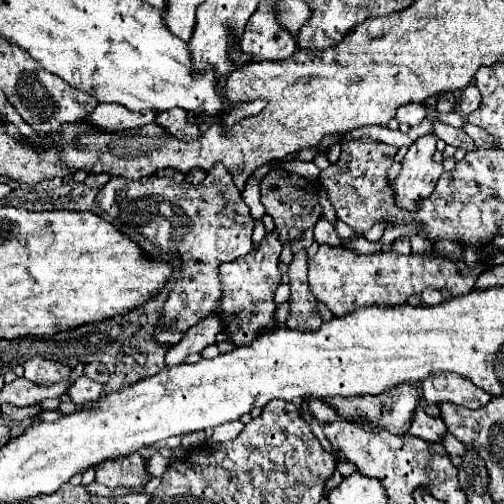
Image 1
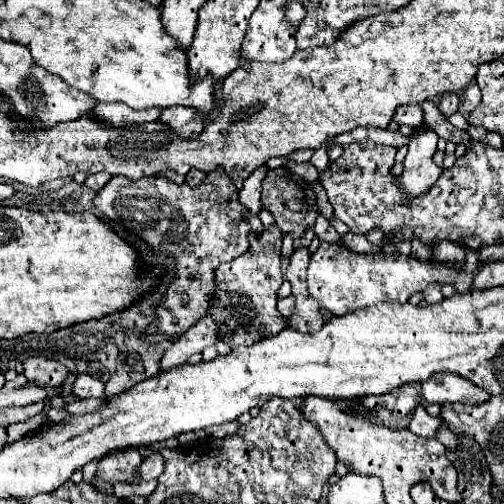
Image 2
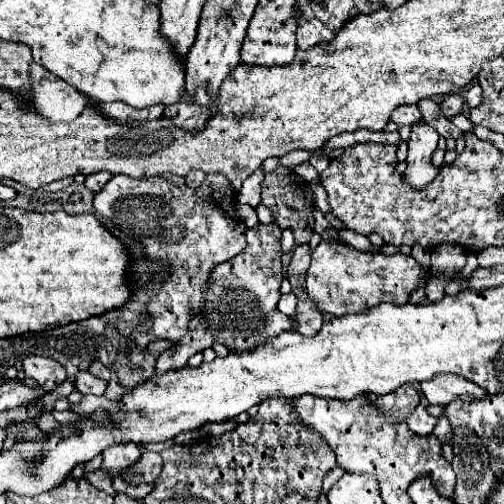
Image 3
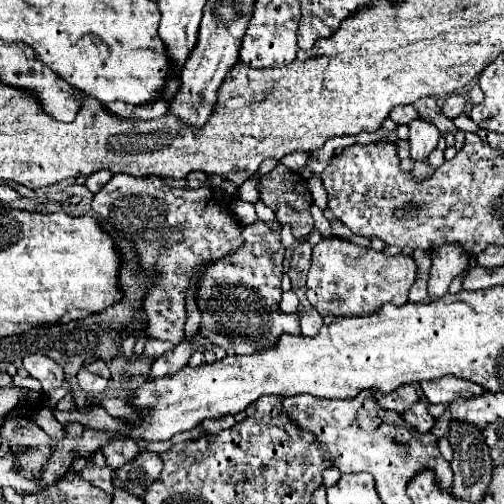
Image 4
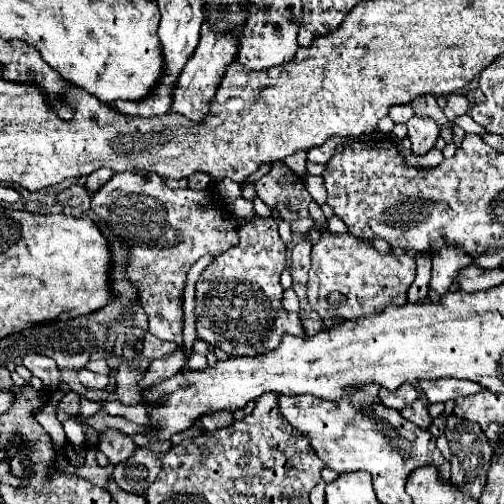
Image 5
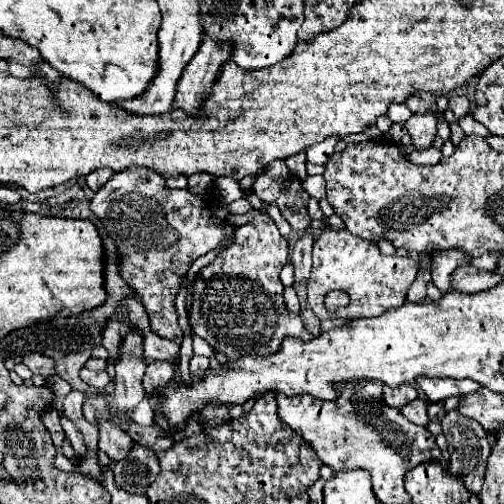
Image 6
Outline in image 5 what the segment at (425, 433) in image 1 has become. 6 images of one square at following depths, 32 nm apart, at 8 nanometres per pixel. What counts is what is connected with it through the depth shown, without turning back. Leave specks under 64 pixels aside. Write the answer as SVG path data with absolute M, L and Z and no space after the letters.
M418 398L416 402L412 402L408 408L404 408L404 412L400 412L408 422L412 422L412 424L416 424L418 428L422 428L422 430L428 430L428 426L432 424L432 418L430 418L430 414L428 414L428 404L426 404L426 400L422 400L422 398Z

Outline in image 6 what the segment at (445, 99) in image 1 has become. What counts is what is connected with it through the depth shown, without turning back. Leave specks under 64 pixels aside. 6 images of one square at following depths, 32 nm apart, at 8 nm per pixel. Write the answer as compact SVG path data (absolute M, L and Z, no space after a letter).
M448 94L448 108L444 112L444 118L452 124L458 118L466 116L470 112L470 102L466 96L458 96L458 94Z

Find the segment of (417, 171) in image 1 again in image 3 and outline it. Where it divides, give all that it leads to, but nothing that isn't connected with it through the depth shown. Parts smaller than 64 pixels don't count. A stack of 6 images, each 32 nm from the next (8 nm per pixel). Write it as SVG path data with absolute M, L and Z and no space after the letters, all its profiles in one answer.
M426 122L412 126L412 136L408 140L408 156L406 156L408 168L404 172L404 182L412 190L426 188L438 176L438 168L430 160L432 152L436 150L438 138L440 138L438 132Z

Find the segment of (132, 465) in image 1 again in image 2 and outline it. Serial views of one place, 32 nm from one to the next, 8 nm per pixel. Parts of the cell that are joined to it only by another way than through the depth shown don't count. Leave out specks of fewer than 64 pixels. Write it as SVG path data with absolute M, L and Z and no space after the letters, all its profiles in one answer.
M124 452L124 456L108 456L108 460L100 460L96 476L100 482L106 484L118 484L118 482L126 482L126 484L134 484L138 482L134 478L138 466L142 464L142 456L140 452Z

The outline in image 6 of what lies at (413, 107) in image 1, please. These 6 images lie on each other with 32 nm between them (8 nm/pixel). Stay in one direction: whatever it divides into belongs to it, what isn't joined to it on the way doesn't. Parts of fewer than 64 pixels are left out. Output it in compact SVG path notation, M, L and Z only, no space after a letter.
M394 104L394 106L388 110L388 118L390 118L392 122L406 122L410 116L412 116L412 110L410 110L406 104Z

